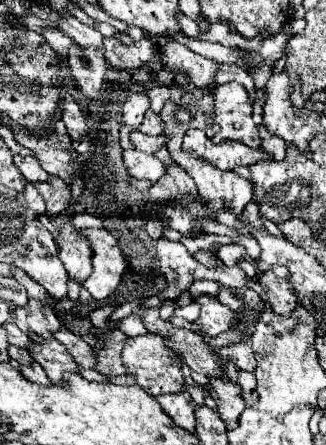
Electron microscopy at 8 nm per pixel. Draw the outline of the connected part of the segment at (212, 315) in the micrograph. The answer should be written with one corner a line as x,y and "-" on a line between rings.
202,296
202,298
196,298
196,302
202,306
202,312
200,312
200,318
196,324
202,326
202,330
210,330
210,336
218,336
220,332
228,330
230,326
242,322
228,306
220,304
218,298
212,298
212,296

